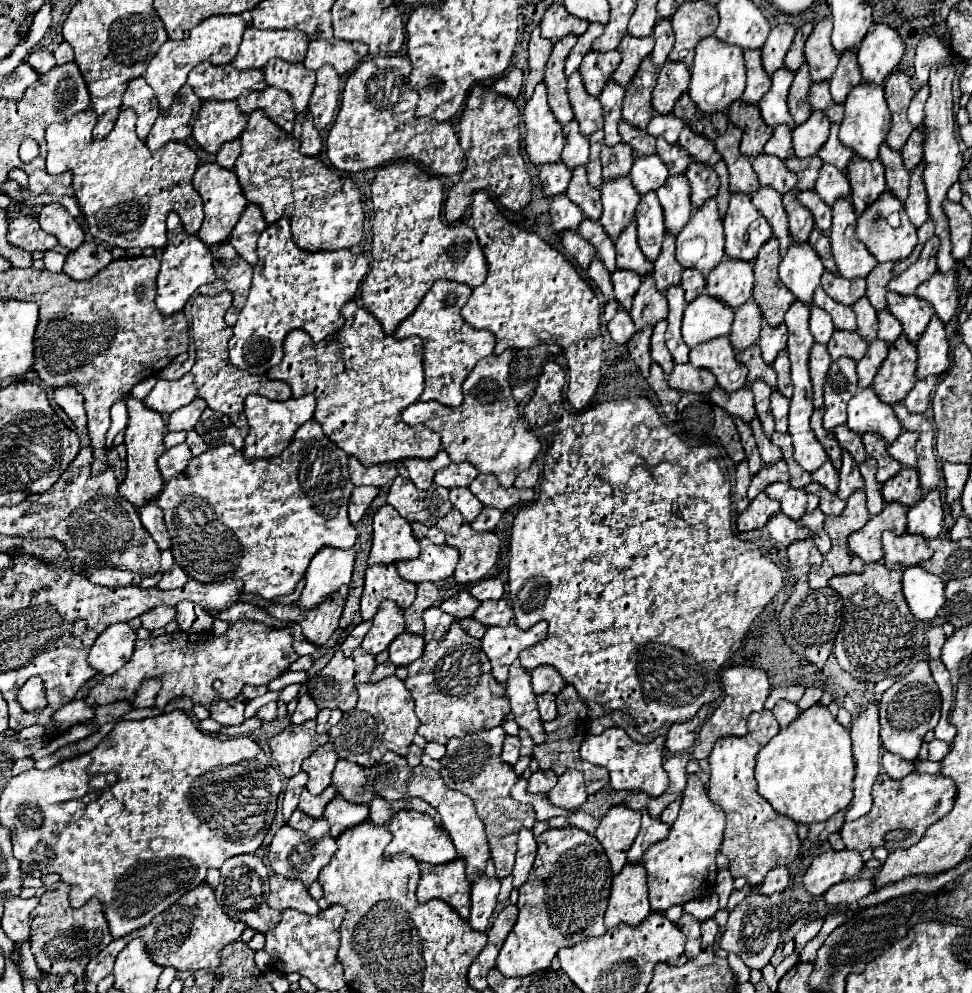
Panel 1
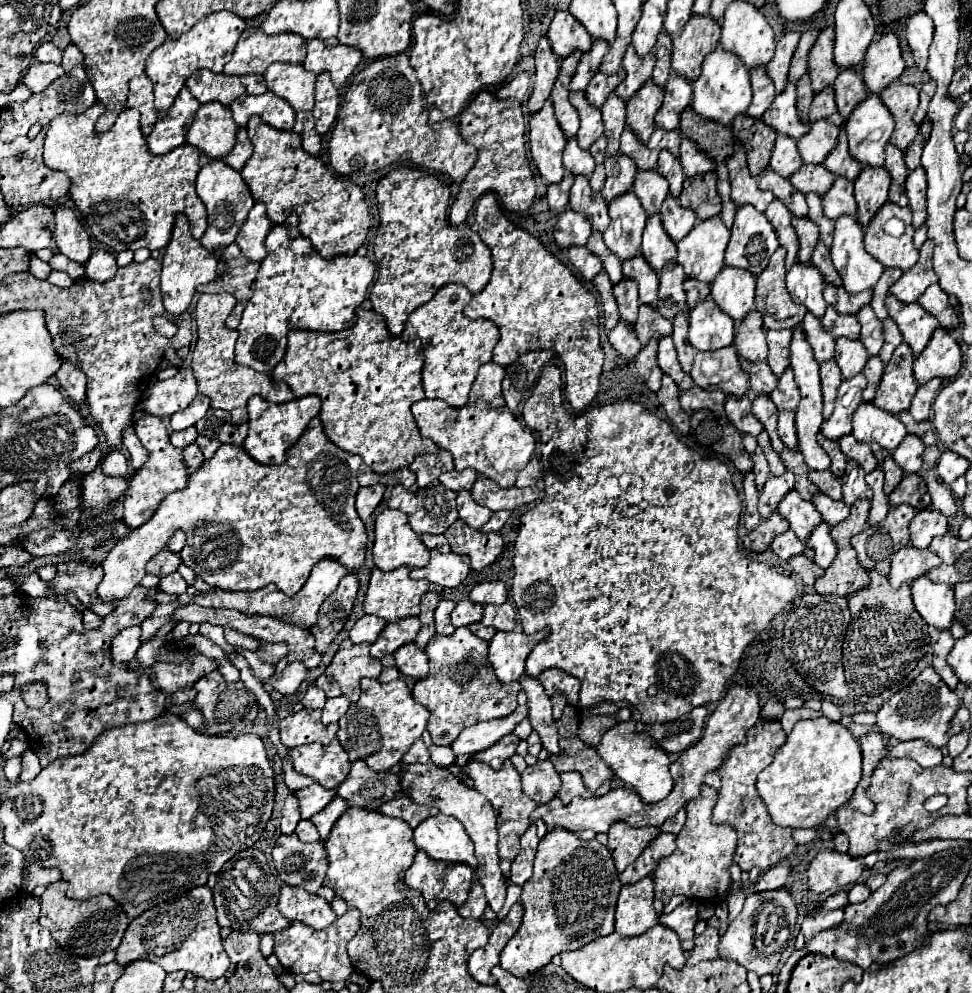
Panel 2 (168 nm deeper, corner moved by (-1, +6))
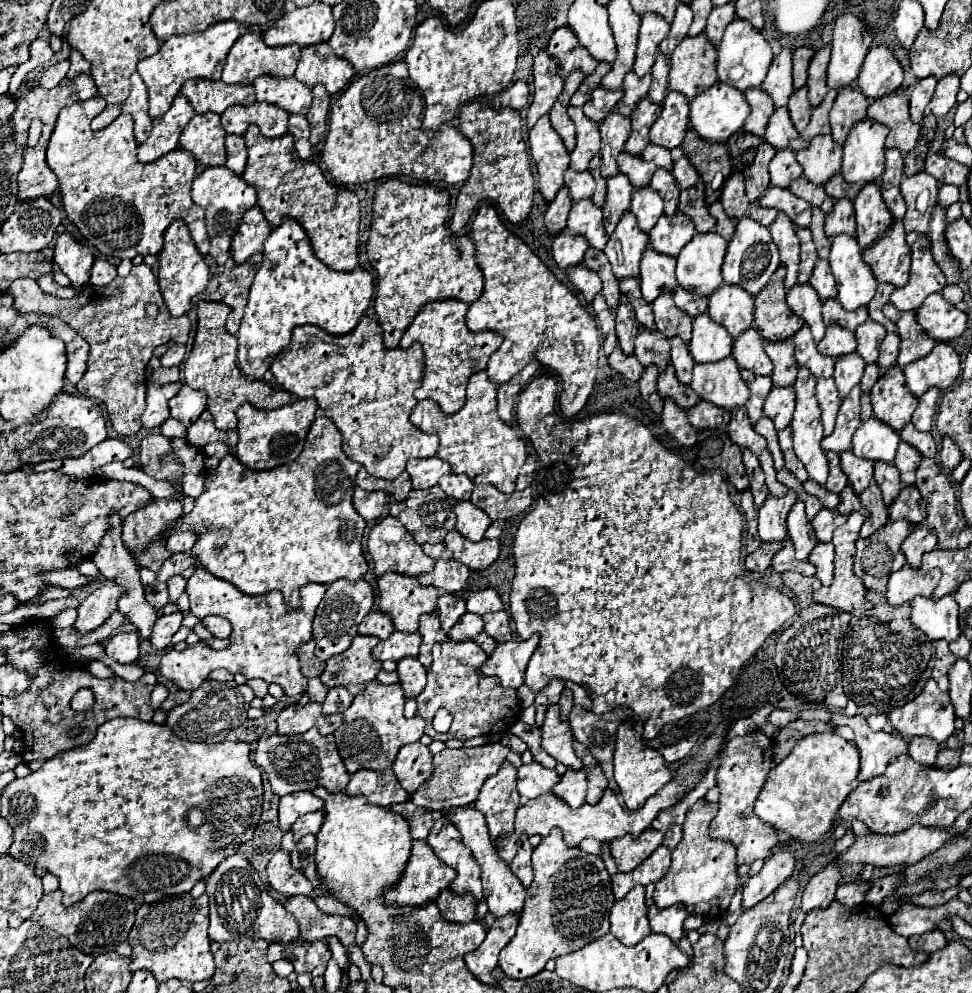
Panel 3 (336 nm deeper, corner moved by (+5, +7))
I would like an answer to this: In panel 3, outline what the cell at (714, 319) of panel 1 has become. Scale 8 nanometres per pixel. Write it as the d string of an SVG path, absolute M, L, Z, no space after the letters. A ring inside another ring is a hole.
M706 313L694 317L694 331L688 349L696 363L716 363L730 357L732 343L734 339L726 333L726 329L716 325Z

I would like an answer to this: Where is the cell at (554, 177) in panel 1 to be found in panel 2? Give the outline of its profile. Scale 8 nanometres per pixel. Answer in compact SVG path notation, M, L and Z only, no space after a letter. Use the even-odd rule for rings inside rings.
M566 172L564 178L562 178L560 182L556 182L556 184L548 184L546 198L548 198L548 206L550 206L550 210L554 210L554 212L562 212L562 210L566 210L566 206L568 206L568 194L570 194L572 182L574 182L574 176Z

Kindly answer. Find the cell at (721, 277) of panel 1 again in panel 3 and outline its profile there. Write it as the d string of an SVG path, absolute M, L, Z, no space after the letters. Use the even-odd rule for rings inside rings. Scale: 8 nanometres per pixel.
M720 285L716 293L710 295L708 315L726 327L726 331L736 339L746 329L752 327L754 321L754 299L750 293L740 289L738 285Z

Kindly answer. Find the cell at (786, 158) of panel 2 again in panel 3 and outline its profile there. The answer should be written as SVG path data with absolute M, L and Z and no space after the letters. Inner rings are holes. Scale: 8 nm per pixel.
M782 149L776 153L776 157L770 161L770 183L788 189L792 181L802 177L802 167L796 161L796 155L792 149Z

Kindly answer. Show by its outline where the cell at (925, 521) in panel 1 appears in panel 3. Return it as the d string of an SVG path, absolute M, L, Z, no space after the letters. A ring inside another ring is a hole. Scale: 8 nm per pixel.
M918 525L916 529L912 529L912 533L906 537L906 541L902 543L902 553L906 555L906 561L912 569L920 567L922 555L930 553L930 549L936 549L936 535L932 529L928 529L926 525Z

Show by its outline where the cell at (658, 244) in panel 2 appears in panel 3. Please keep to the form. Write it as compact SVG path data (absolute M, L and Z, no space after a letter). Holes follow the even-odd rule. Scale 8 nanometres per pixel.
M652 247L646 249L642 257L640 285L642 285L642 297L648 303L652 303L654 297L662 293L662 289L670 289L672 293L678 289L678 281L674 275L674 261L676 261L674 257L658 255Z

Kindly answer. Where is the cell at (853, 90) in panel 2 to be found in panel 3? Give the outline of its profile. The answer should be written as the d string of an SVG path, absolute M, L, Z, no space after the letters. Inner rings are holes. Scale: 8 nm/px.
M854 87L840 89L834 101L834 107L830 111L832 139L844 145L852 125L856 125L856 121L866 119L866 109L868 109L868 99L862 95L862 91Z

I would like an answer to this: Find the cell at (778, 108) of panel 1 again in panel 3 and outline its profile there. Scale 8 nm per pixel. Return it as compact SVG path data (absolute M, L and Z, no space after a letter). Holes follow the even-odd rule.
M776 109L770 117L770 123L766 127L766 135L764 135L766 143L774 145L774 149L792 149L792 151L800 151L806 149L806 141L800 137L800 133L794 129L788 109Z

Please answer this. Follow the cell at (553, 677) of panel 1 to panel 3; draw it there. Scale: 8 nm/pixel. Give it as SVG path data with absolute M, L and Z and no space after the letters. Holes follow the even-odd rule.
M550 681L548 687L544 687L542 691L538 691L538 697L536 697L536 725L542 727L542 717L546 715L546 709L554 703L558 703L560 699L560 693L564 689L564 681Z

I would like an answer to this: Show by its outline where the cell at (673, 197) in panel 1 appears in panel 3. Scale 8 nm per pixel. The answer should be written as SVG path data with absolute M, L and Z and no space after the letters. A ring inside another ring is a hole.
M676 213L674 217L660 217L656 227L650 231L650 245L656 253L678 257L678 251L696 235L694 223L690 217Z

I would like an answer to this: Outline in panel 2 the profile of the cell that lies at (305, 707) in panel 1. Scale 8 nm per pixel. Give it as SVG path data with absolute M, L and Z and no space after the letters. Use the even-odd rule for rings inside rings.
M310 684L308 690L306 690L306 694L304 694L304 698L302 698L304 708L318 708L318 710L322 710L324 702L326 702L324 692L320 688L316 688L314 684Z

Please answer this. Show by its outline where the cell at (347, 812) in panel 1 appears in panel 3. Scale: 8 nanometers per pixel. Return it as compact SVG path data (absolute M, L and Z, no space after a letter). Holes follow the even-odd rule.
M314 811L314 813L306 813L306 817L298 817L298 821L292 825L292 835L294 835L294 843L298 843L304 835L312 833L316 835L320 825L322 825L322 811Z

